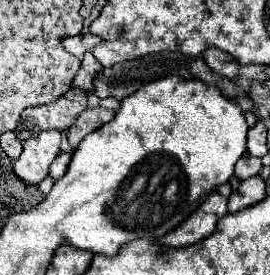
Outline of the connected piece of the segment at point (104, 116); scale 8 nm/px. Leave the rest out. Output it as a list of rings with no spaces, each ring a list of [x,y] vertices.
[[[98,107],[98,109],[86,109],[82,111],[82,115],[78,115],[76,123],[68,129],[68,143],[72,149],[78,147],[78,143],[92,131],[96,131],[98,127],[102,127],[104,123],[108,123],[114,117],[114,111]]]

